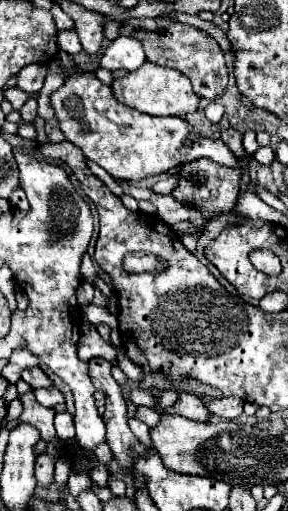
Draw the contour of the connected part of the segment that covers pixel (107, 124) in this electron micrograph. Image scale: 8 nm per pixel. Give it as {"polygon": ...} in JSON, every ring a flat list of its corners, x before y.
{"polygon":[[91,72,69,76,65,84,49,96,49,100,65,138,115,178,137,182,203,156,225,166,235,166,235,156,223,140,199,138,193,134,193,128,189,128,185,118,157,118,121,104,113,96,113,90]]}

